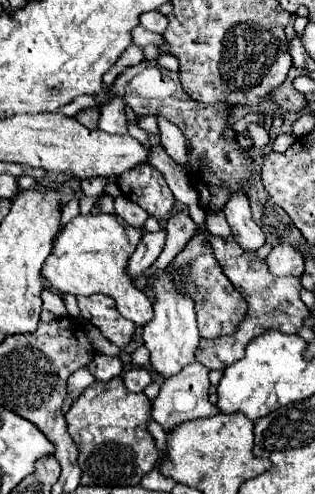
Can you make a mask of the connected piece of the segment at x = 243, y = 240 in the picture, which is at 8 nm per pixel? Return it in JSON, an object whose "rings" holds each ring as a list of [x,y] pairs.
{"rings":[[[232,195],[224,207],[224,215],[232,227],[234,241],[244,251],[258,251],[266,243],[266,235],[252,221],[250,203],[248,203],[246,195]]]}

